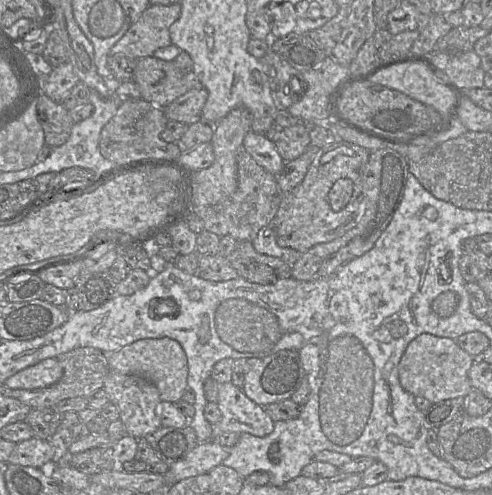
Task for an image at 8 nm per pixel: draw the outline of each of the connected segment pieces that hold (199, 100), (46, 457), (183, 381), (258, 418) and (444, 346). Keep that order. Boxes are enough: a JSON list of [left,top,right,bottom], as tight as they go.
[[163,88,208,125],[6,438,54,469],[107,337,187,403],[214,382,274,437],[399,333,476,403]]

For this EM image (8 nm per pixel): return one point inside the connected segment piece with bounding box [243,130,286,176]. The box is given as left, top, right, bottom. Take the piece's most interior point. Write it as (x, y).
(263, 151)

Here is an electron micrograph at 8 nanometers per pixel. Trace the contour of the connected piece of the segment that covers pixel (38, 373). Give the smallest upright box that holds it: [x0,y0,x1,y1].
[4,358,62,390]

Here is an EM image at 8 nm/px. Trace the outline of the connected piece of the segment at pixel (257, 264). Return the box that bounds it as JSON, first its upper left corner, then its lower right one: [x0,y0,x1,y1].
[227,241,293,285]

